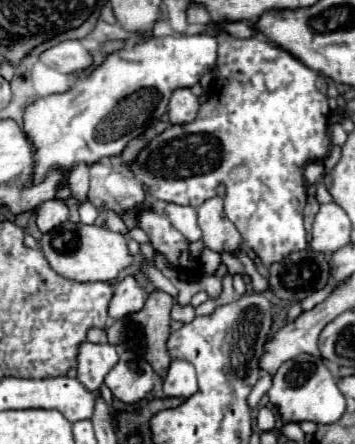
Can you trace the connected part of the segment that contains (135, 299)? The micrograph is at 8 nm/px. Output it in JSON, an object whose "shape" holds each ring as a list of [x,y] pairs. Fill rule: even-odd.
{"shape":[[[125,276],[113,292],[113,300],[109,304],[109,316],[113,318],[123,318],[127,314],[139,312],[147,300],[147,290],[145,286],[135,280],[133,276]]]}

